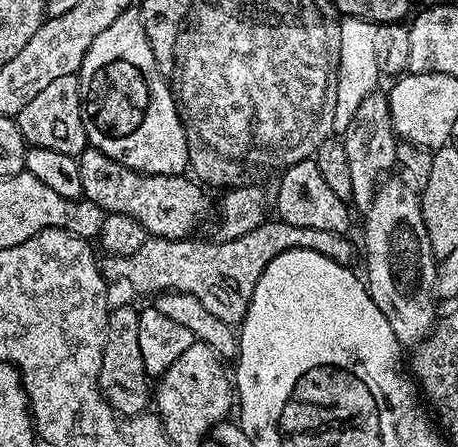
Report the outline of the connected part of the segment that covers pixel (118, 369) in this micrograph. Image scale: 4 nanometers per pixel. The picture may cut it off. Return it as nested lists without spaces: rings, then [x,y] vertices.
[[[113,305],[108,312],[106,344],[100,352],[100,393],[118,414],[125,416],[143,414],[150,406],[150,375],[146,372],[146,364],[142,364],[138,344],[139,319],[137,307]]]

